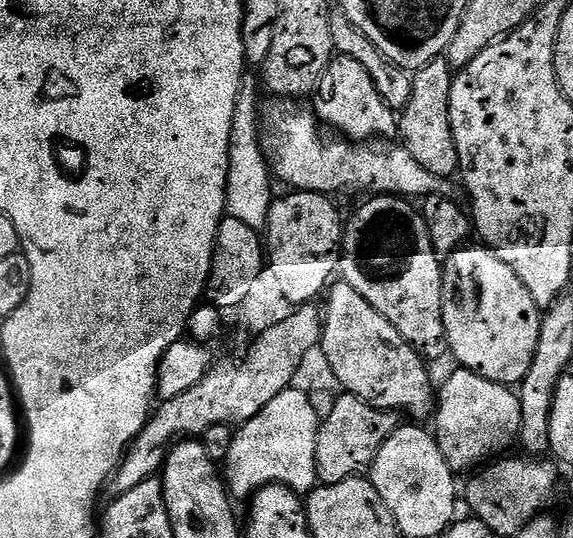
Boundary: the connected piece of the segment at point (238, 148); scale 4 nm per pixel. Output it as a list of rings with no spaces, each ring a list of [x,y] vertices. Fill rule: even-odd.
[[[251,77],[244,78],[243,94],[239,96],[239,104],[235,110],[235,133],[231,144],[231,175],[227,179],[226,214],[259,231],[266,226],[269,209],[275,200],[275,192],[273,193],[271,189],[273,171],[269,166],[268,156],[266,159],[262,149],[259,148],[259,131],[255,128],[255,99],[251,96],[254,91],[255,83]]]

